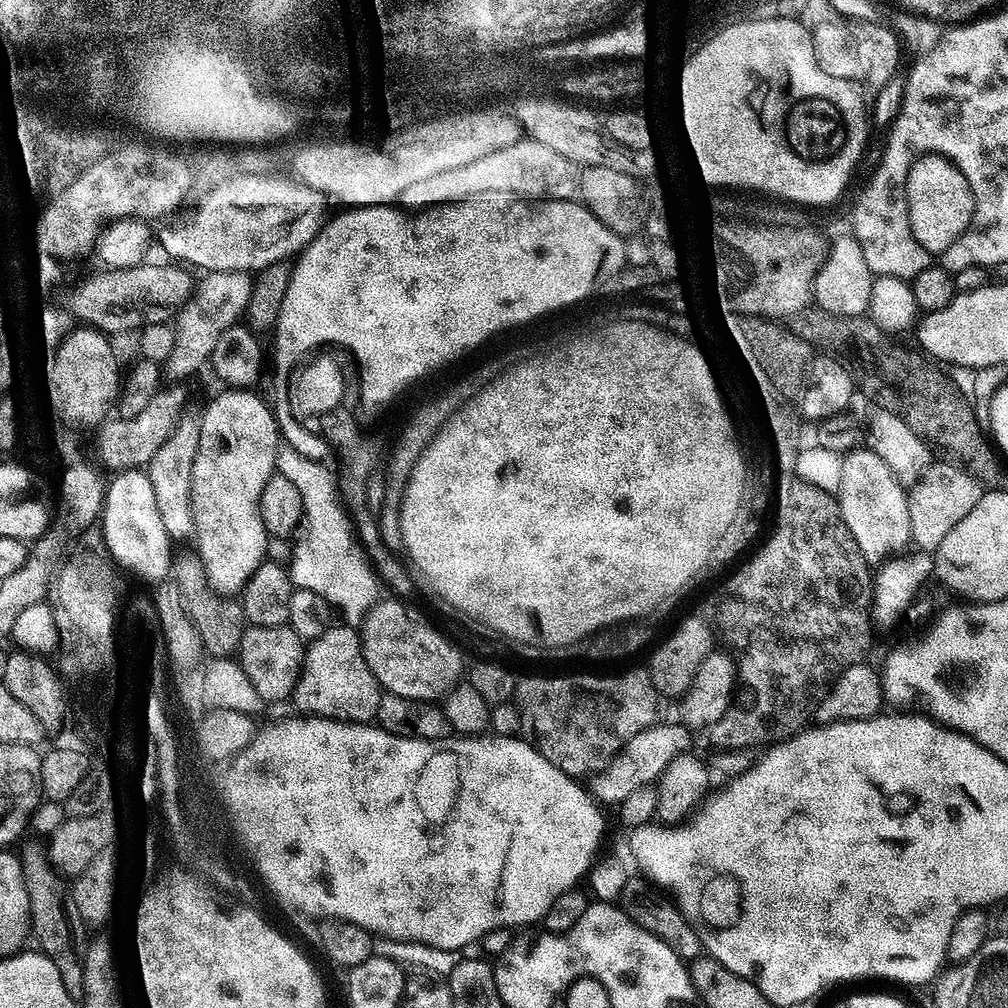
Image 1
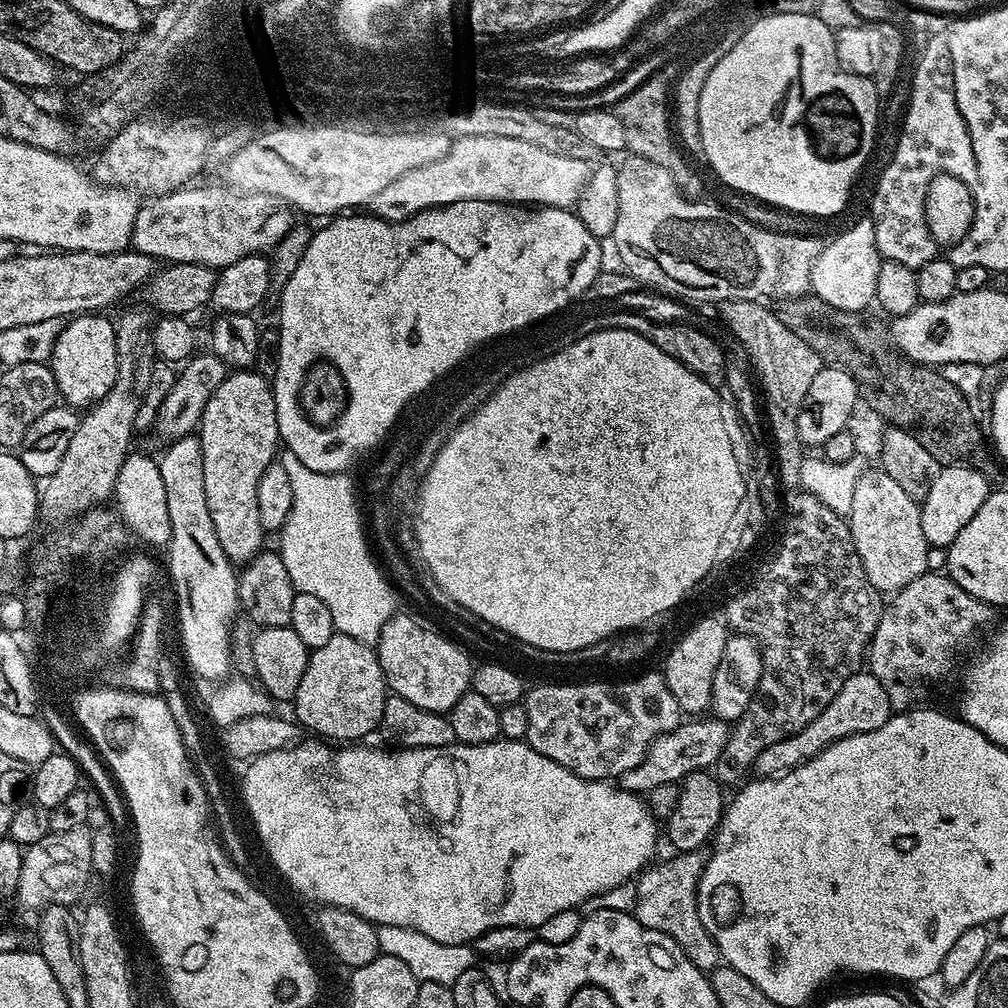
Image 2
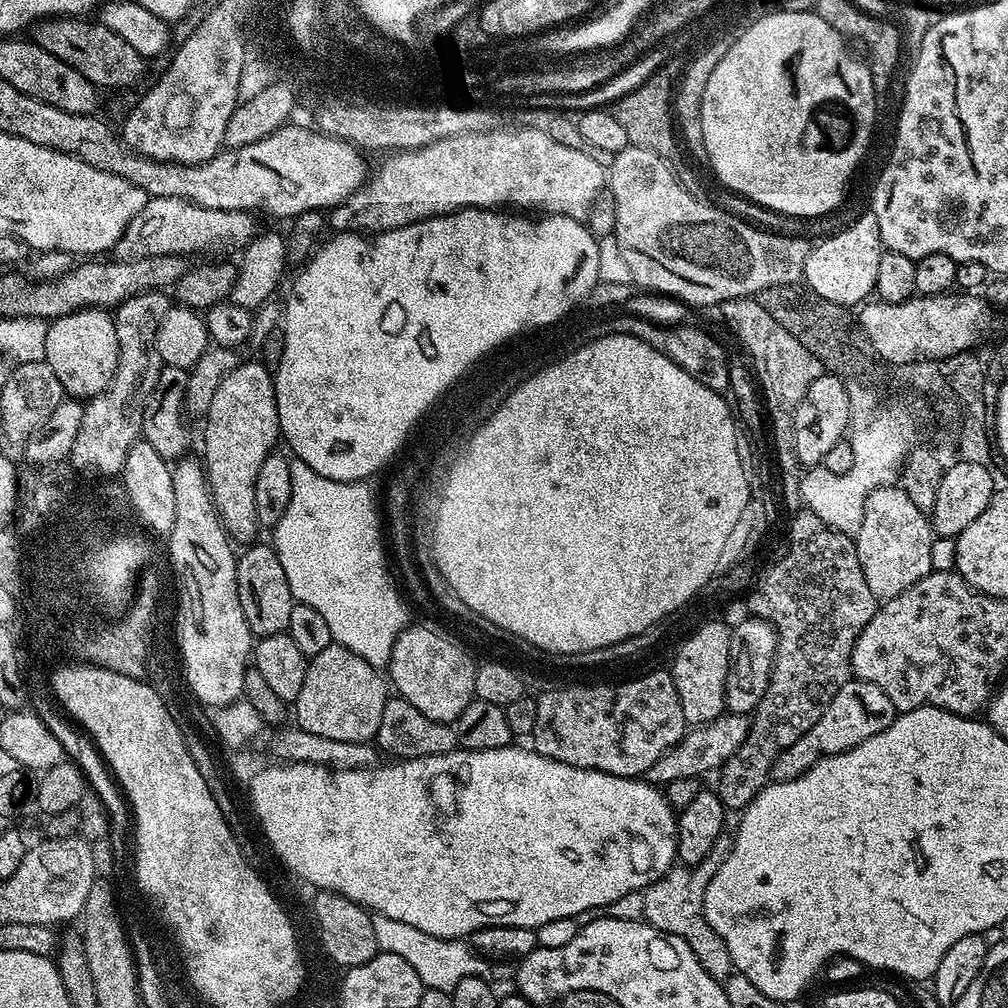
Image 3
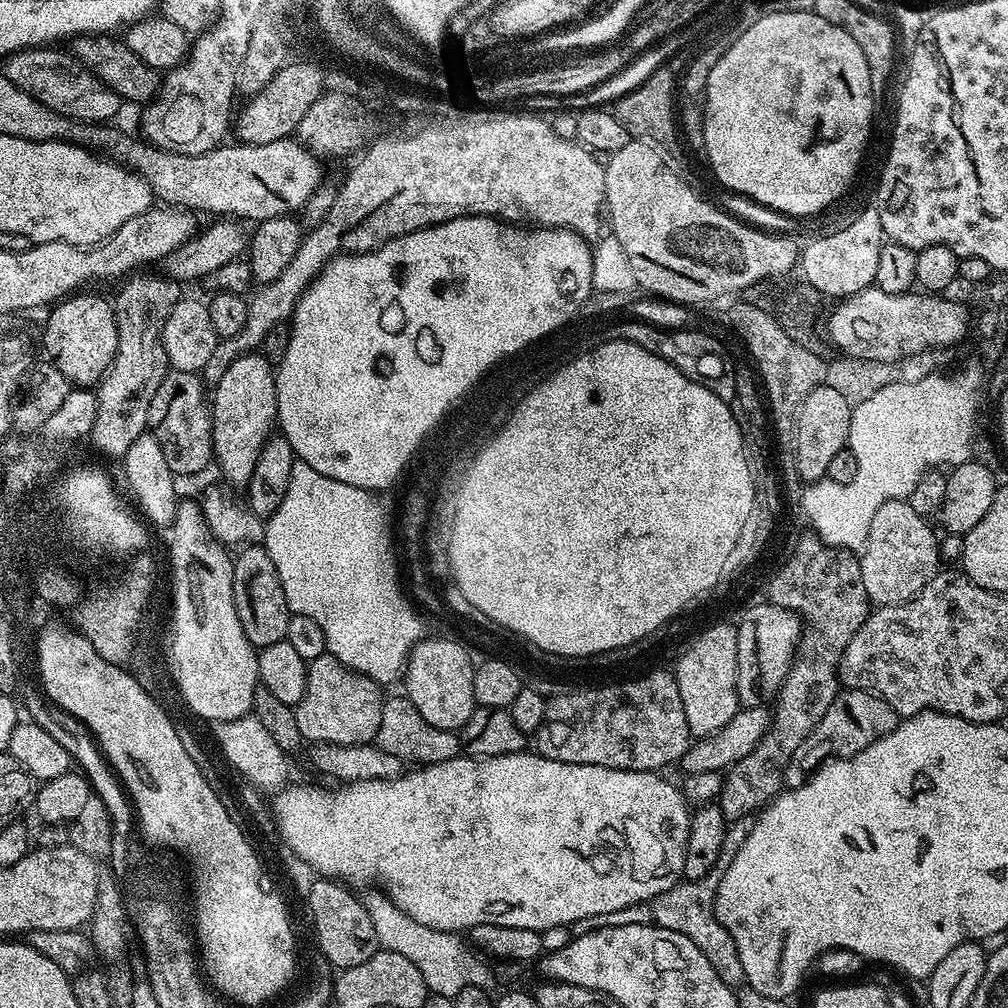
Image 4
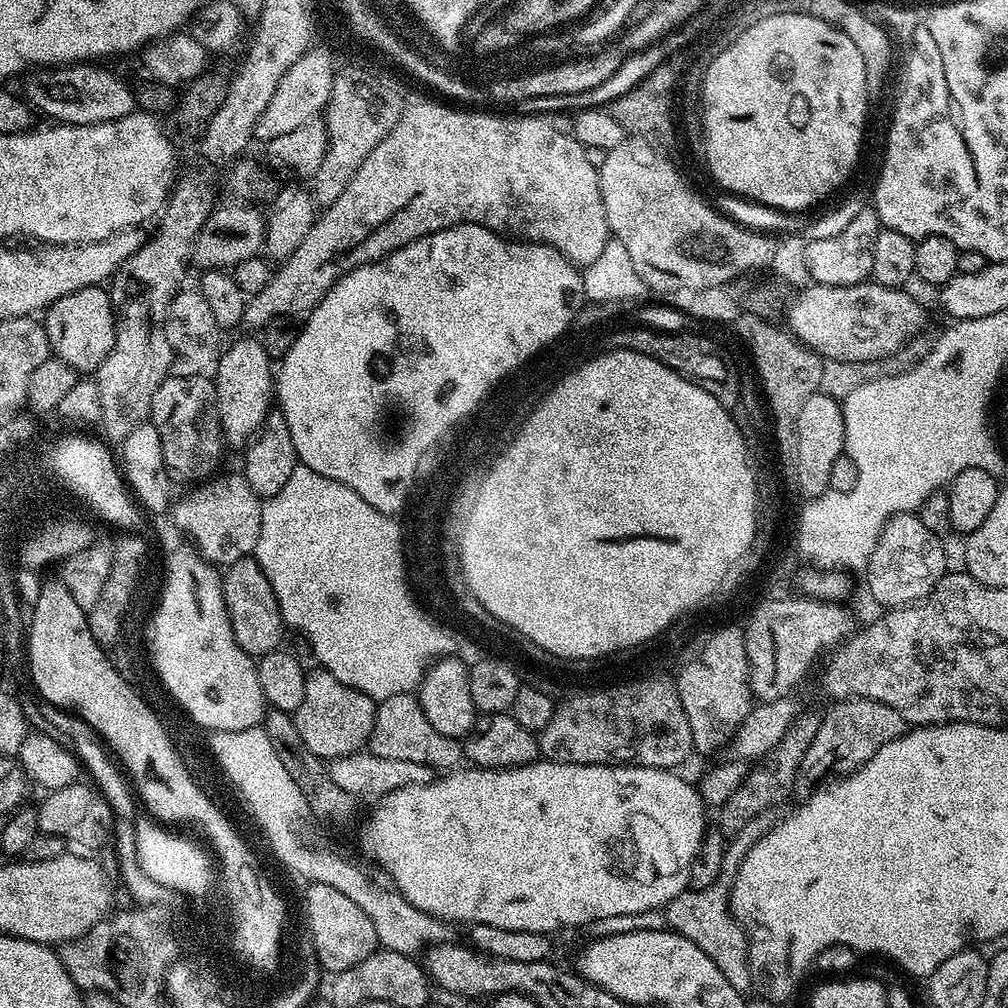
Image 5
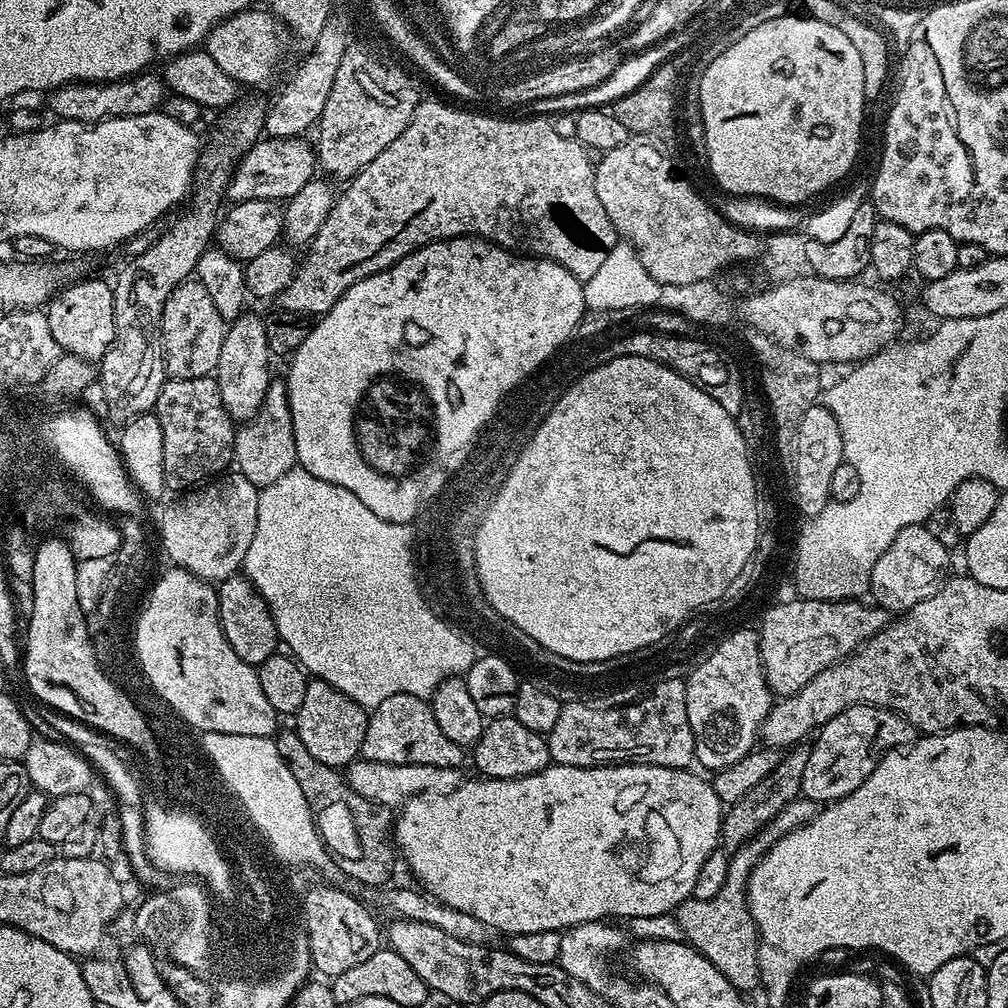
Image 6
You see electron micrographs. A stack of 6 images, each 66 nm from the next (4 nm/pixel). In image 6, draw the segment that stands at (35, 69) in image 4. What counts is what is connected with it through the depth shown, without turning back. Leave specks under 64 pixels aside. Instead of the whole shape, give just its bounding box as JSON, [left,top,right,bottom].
[47,70,169,124]

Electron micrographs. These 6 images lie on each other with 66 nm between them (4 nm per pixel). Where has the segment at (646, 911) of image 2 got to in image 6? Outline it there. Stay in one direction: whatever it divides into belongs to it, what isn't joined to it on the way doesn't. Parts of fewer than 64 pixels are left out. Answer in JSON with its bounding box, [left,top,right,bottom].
[674,798,818,994]

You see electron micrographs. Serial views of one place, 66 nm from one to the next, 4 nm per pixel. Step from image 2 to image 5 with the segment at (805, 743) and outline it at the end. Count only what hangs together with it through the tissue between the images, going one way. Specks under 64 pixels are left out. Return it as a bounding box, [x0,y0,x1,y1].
[796,698,906,798]

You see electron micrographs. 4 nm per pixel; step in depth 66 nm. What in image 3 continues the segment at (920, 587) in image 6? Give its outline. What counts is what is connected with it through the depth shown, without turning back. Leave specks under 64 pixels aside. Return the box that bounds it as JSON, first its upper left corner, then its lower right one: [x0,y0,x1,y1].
[854,486,934,602]

